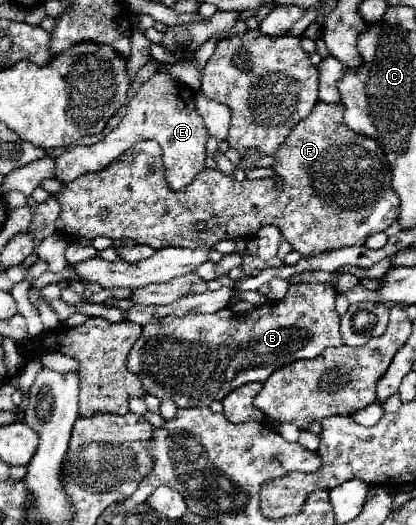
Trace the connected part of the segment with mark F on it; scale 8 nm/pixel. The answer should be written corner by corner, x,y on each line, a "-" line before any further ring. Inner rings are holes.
318,101
310,115
290,131
284,145
276,151
274,161
274,175
268,179
244,179
238,183
234,177
226,177
222,171
208,167
186,189
174,191
170,189
164,175
160,145
156,141
142,141
128,149
110,167
96,173
86,173
76,181
66,183
66,189
56,195
62,205
62,211
56,219
56,229
72,241
94,239
102,235
110,239
126,237
154,249
196,249
202,245
214,247
220,239
250,239
262,225
274,225
282,231
284,239
294,247
294,251
298,251
302,257
314,257
342,247
364,245
370,235
386,231
400,215
400,199
390,185
392,173
380,145
374,139
354,133
346,127
342,103
-
276,181
282,183
282,189
276,189
-
102,211
106,211
108,217
100,217
-
198,221
206,221
206,231
194,229

